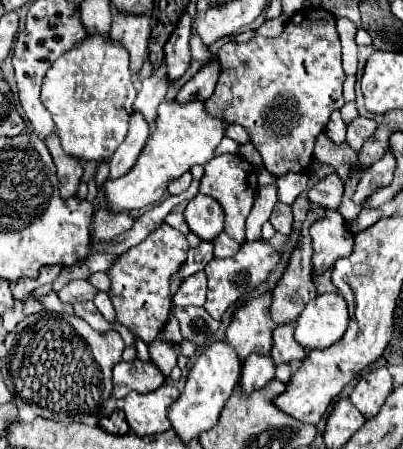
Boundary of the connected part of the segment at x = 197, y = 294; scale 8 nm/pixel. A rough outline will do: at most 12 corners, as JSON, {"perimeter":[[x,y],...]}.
{"perimeter":[[192,274],[174,296],[176,306],[206,302],[206,274]]}

